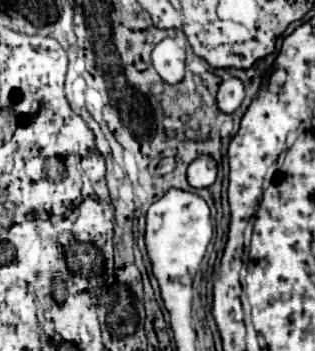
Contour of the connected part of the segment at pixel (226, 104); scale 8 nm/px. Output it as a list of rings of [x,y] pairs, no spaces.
[[[237,78],[223,80],[219,86],[219,92],[217,92],[217,108],[223,114],[233,114],[241,106],[243,98],[245,98],[245,90],[243,90],[241,80],[237,80]]]

